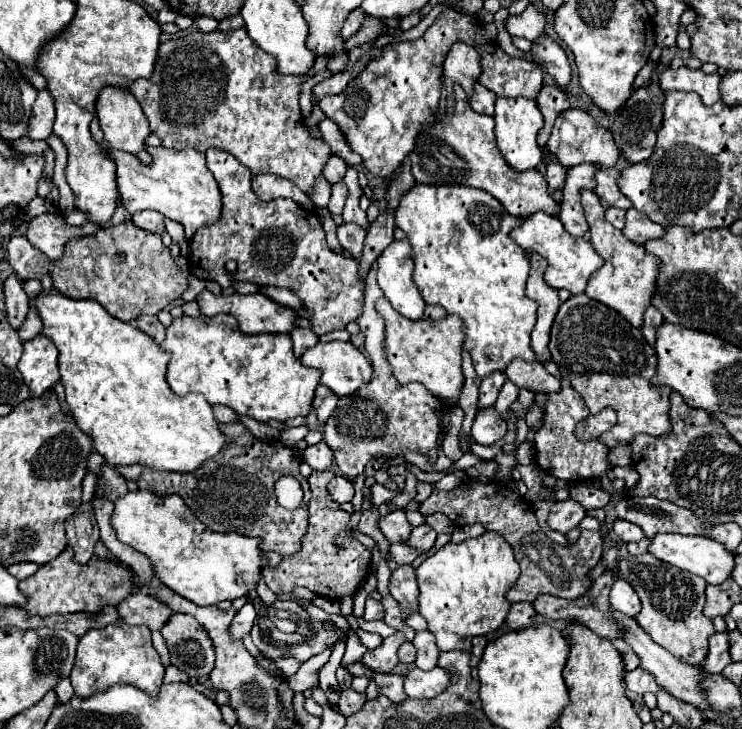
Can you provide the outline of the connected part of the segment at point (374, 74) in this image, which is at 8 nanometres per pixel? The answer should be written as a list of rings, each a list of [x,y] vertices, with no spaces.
[[[443,9],[443,13],[435,19],[435,23],[425,31],[425,35],[417,41],[403,41],[403,43],[391,43],[383,47],[383,55],[367,65],[367,69],[355,77],[349,85],[347,91],[339,95],[327,95],[319,99],[319,109],[325,113],[327,119],[337,123],[341,129],[347,145],[361,155],[365,169],[373,177],[389,177],[403,159],[409,155],[411,147],[415,145],[415,137],[419,133],[421,125],[431,123],[435,111],[439,109],[439,99],[441,99],[441,65],[445,61],[445,55],[449,47],[457,41],[465,41],[469,45],[475,45],[475,27],[477,19],[473,15],[459,13],[455,9]]]

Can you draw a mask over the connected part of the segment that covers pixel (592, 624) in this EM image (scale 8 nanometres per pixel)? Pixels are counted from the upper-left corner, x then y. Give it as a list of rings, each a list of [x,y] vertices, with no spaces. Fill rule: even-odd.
[[[605,571],[595,579],[595,587],[591,587],[591,595],[587,599],[559,599],[551,595],[539,595],[533,601],[533,607],[539,615],[547,619],[559,619],[565,623],[579,623],[589,627],[599,637],[617,639],[619,631],[615,631],[615,623],[611,623],[609,611],[609,591],[613,587],[613,573]]]

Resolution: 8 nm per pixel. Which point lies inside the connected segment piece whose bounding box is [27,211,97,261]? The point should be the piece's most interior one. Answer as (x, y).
(48, 233)

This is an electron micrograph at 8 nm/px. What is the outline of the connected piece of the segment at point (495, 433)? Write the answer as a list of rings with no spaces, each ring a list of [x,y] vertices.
[[[491,405],[485,409],[479,409],[473,421],[471,437],[481,445],[491,445],[499,441],[507,433],[507,421],[505,417]]]

